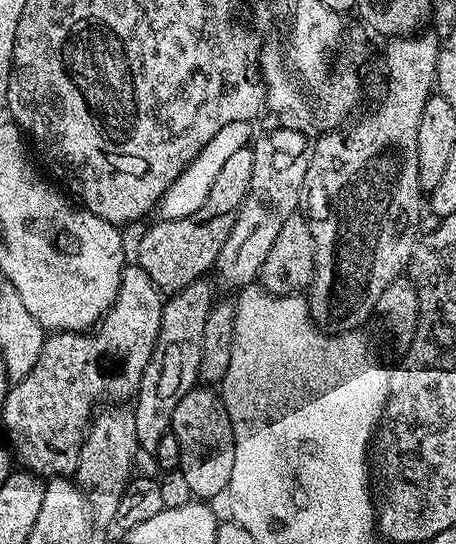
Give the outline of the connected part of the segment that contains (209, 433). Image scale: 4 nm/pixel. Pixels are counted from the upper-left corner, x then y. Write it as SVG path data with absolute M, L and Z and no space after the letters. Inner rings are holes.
M197 386L190 389L186 398L178 402L174 410L172 427L170 429L180 443L180 466L182 478L190 485L193 497L204 502L215 501L215 496L220 496L229 491L232 475L234 474L234 430L230 426L228 411L224 405L221 393L208 386Z

